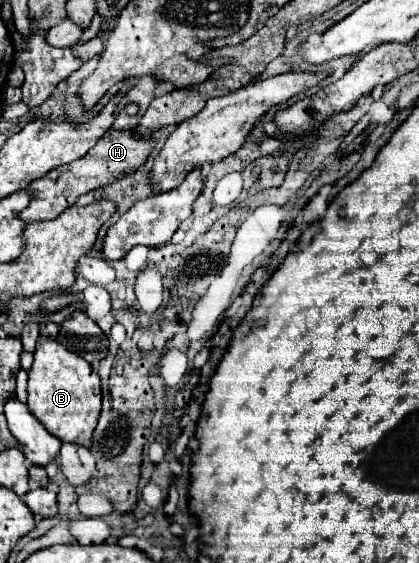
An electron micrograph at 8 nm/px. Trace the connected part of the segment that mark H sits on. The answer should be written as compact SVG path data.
M128 104L118 112L112 128L96 142L96 146L84 158L54 168L44 178L30 184L30 190L34 190L38 196L28 204L26 210L22 210L20 218L24 222L52 220L58 214L62 214L68 206L72 206L82 194L108 186L114 180L138 170L154 150L154 140L144 140L134 136L134 126L138 126L138 104Z

